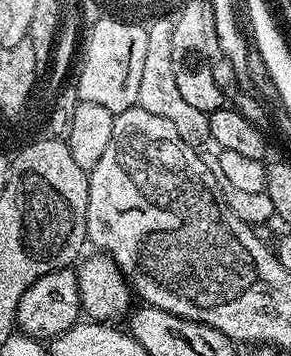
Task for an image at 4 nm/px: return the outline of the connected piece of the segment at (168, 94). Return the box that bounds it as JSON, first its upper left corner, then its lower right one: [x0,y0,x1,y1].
[137,16,210,147]

